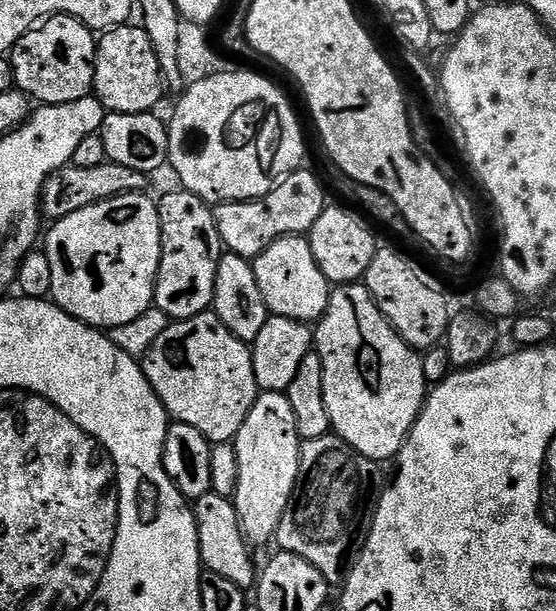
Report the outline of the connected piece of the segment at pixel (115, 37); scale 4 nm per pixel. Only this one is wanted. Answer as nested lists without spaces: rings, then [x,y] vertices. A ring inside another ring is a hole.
[[[131,25],[114,26],[112,30],[106,31],[98,39],[95,48],[93,94],[103,109],[113,114],[145,114],[154,111],[165,93],[163,73],[149,36],[142,25]]]

